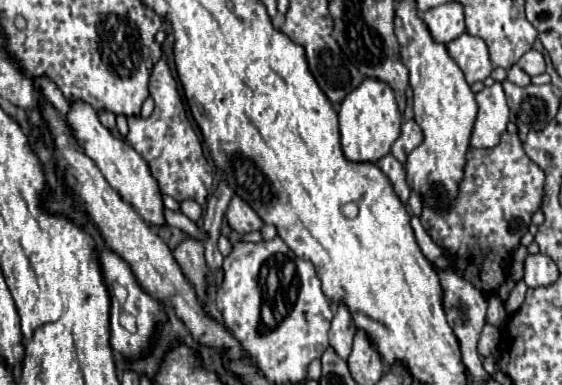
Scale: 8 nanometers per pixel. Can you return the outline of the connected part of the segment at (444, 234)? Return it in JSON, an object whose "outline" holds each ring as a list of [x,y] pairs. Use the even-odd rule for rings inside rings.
{"outline":[[[504,132],[496,148],[468,150],[468,162],[464,170],[464,182],[460,184],[460,196],[450,204],[450,208],[444,208],[442,212],[432,210],[430,204],[424,202],[424,212],[420,220],[426,232],[432,236],[432,240],[450,252],[456,272],[468,282],[472,282],[476,288],[480,288],[486,296],[490,296],[508,276],[506,268],[510,254],[520,244],[522,234],[528,230],[532,214],[540,208],[542,192],[544,192],[544,172],[526,156],[518,134]]]}

